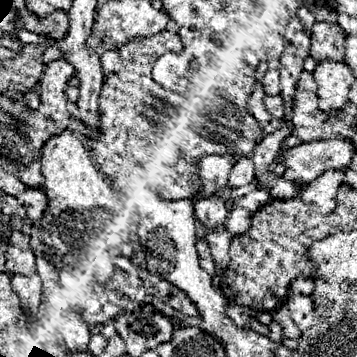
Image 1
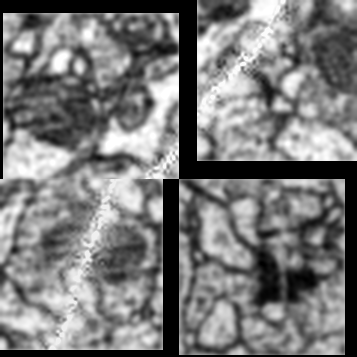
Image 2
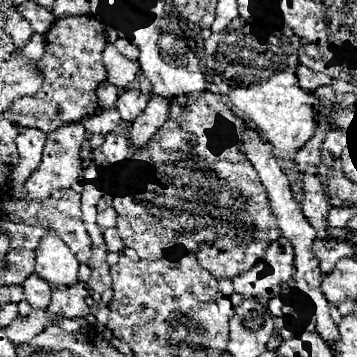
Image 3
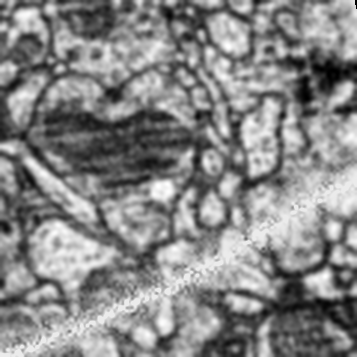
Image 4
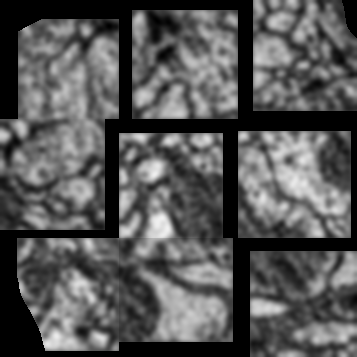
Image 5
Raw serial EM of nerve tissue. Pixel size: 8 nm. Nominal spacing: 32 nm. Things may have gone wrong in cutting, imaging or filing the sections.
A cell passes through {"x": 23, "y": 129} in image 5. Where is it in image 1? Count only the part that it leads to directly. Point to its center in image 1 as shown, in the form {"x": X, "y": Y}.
{"x": 305, "y": 286}

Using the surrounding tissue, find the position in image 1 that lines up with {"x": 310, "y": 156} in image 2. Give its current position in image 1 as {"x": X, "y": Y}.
{"x": 343, "y": 247}

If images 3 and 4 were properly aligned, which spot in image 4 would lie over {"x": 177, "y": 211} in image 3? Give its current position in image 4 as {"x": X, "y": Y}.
{"x": 133, "y": 125}

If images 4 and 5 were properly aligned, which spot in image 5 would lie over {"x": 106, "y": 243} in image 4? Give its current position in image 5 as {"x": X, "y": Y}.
{"x": 168, "y": 278}

